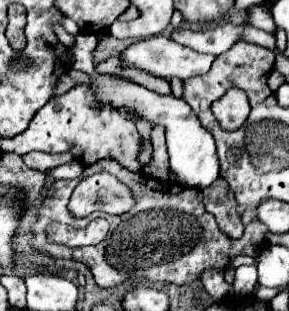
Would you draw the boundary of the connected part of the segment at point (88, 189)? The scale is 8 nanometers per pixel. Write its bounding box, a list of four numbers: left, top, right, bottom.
[69,174,133,218]

